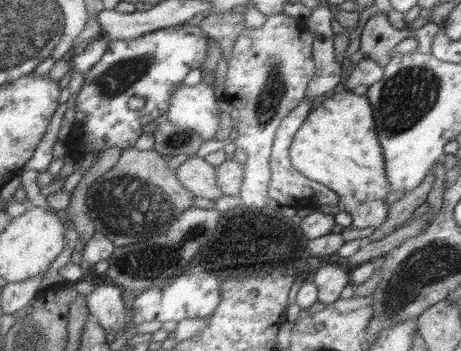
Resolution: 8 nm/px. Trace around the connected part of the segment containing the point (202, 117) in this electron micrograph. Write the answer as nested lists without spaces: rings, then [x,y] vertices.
[[[201,82],[191,87],[180,85],[169,100],[166,121],[193,131],[203,142],[214,139],[219,124],[218,100],[211,87]]]

